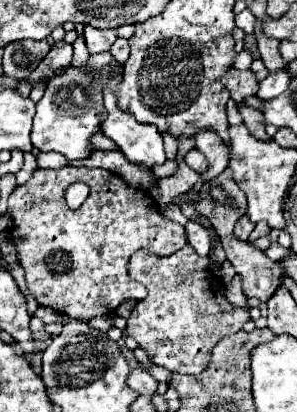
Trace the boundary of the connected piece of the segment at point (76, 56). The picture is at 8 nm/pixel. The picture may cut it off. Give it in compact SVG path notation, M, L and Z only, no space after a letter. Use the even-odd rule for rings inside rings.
M77 37L77 41L73 43L73 67L83 67L89 59L89 51L87 45L83 41L83 37Z

